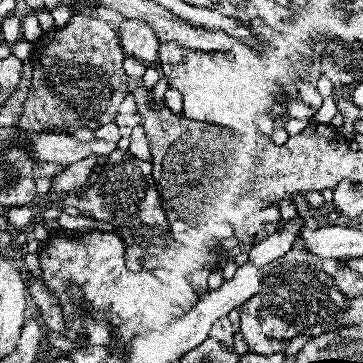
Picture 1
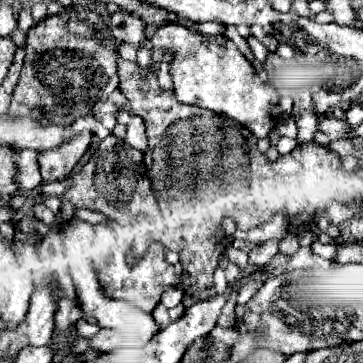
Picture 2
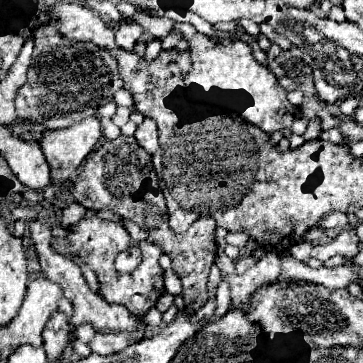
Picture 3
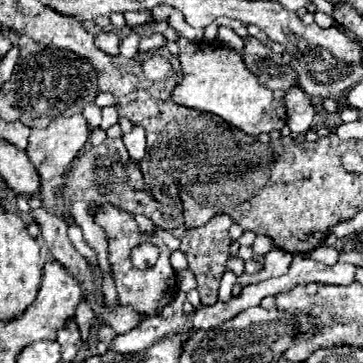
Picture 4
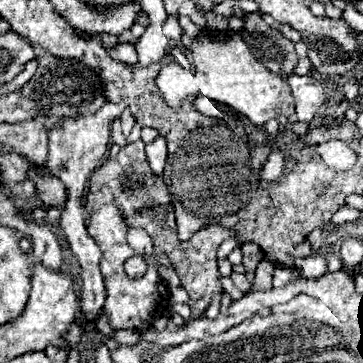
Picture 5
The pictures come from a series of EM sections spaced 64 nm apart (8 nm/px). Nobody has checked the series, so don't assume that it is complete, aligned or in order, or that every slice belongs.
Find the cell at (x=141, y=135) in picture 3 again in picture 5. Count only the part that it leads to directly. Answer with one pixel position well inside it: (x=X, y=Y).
(x=157, y=153)

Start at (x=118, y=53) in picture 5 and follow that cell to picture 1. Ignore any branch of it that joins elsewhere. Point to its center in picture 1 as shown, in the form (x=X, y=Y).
(x=137, y=39)

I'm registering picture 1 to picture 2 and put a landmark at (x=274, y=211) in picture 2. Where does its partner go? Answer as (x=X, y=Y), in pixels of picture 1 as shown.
(x=268, y=201)

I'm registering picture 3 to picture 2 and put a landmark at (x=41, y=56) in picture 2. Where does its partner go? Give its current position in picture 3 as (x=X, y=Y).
(x=49, y=53)

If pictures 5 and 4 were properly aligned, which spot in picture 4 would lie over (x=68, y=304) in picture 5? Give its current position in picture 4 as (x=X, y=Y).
(x=78, y=291)

